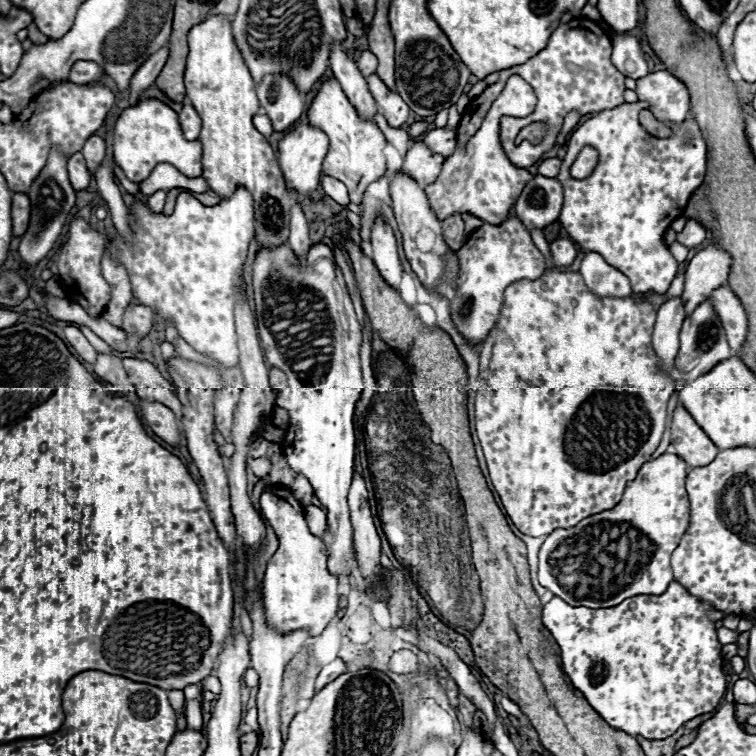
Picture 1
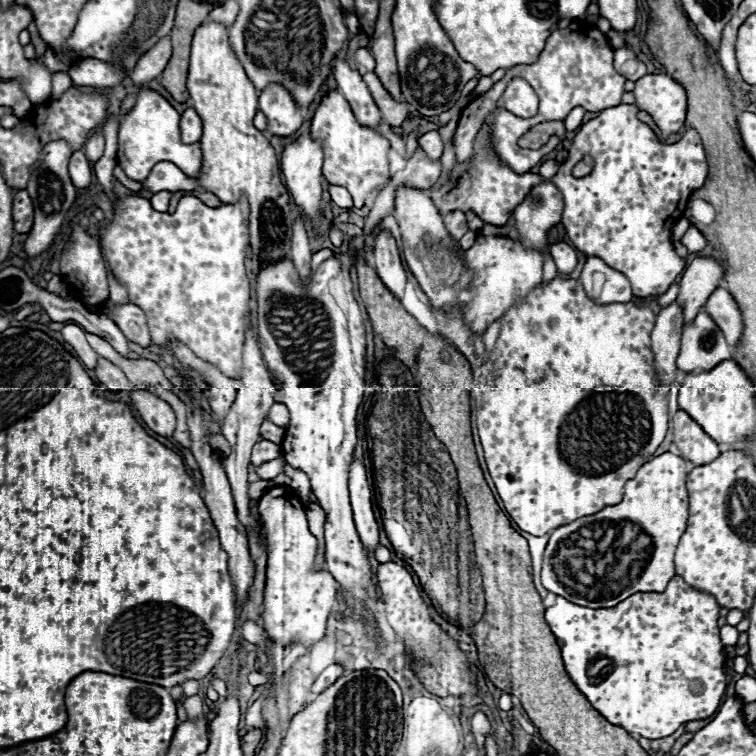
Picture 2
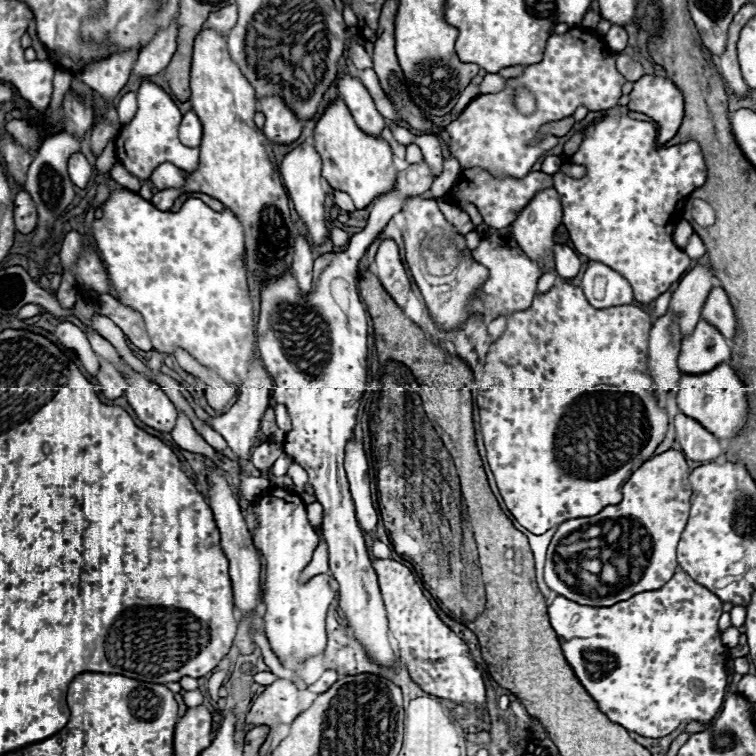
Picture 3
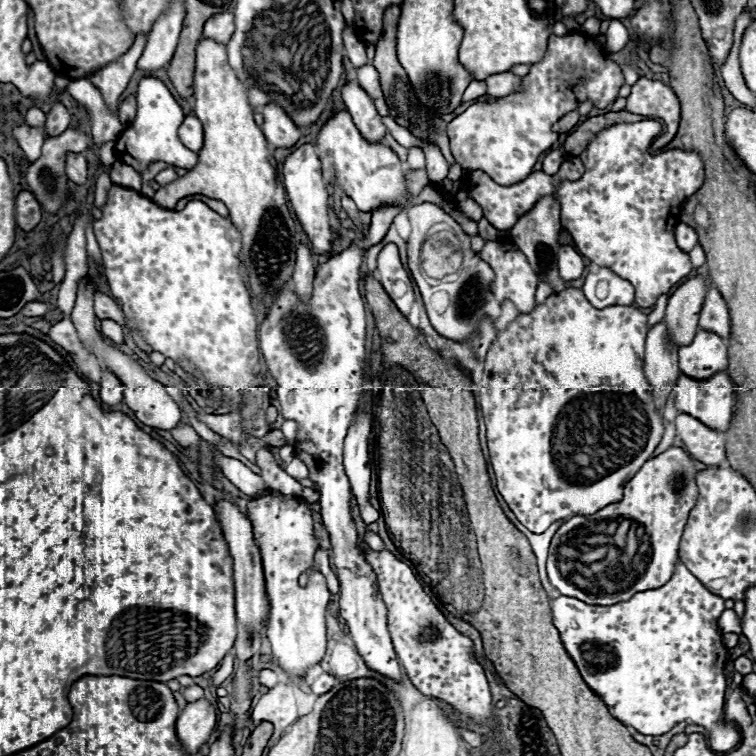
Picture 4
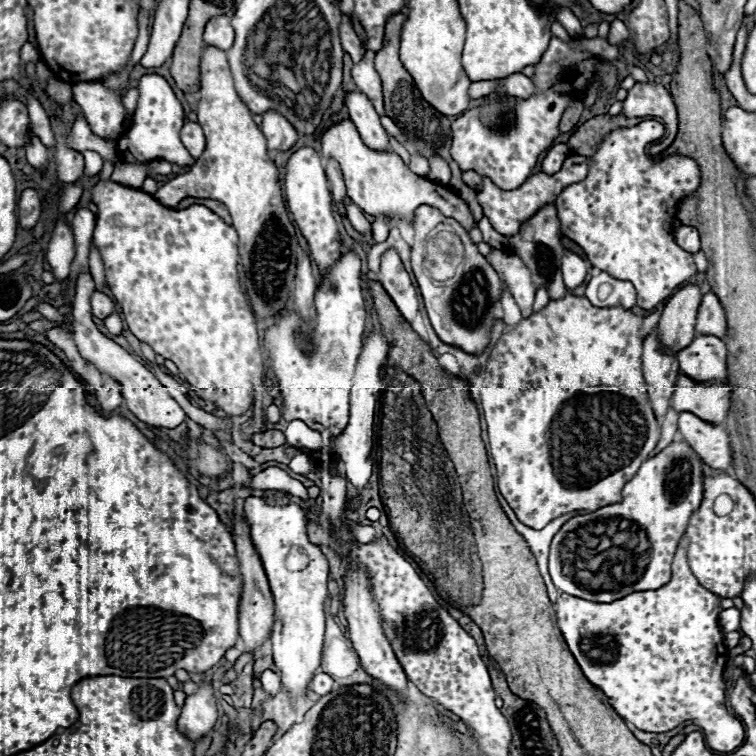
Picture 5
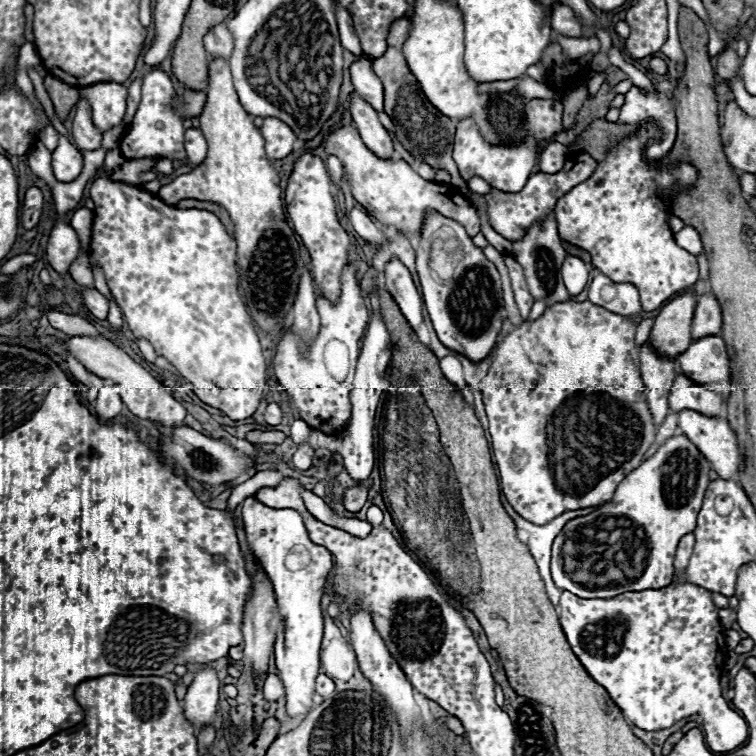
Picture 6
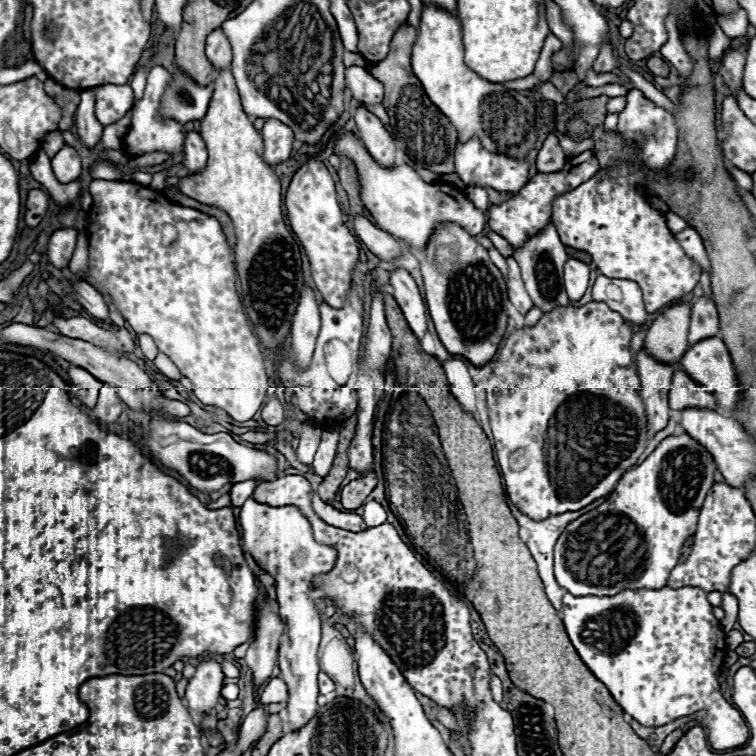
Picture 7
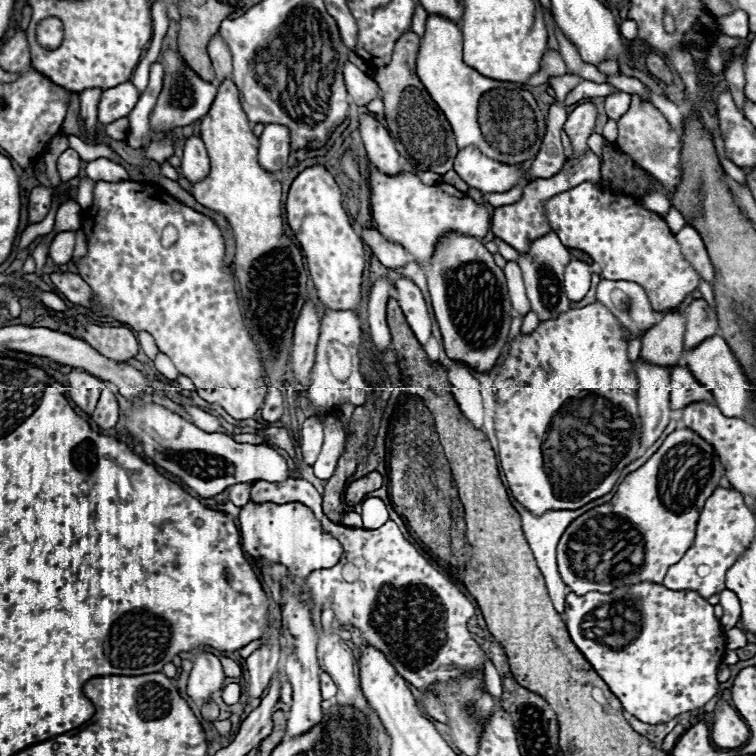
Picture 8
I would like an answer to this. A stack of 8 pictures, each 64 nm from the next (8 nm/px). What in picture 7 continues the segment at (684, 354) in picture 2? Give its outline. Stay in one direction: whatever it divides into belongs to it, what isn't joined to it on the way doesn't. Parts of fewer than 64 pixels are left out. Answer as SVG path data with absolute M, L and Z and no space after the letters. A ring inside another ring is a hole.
M704 338L688 348L688 376L710 390L728 414L738 408L740 384L722 338Z

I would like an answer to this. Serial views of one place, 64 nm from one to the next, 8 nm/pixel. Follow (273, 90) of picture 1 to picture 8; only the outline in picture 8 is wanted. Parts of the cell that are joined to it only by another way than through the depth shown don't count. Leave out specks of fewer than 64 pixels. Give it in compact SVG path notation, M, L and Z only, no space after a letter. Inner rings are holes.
M266 124L260 136L258 162L268 172L278 172L290 154L290 134L282 124Z

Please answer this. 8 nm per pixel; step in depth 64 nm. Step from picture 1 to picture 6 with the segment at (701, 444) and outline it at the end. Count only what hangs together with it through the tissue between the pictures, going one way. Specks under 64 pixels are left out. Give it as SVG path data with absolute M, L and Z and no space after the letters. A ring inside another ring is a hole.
M682 410L678 426L698 446L698 450L712 462L712 468L724 480L736 480L744 464L744 454L738 446L736 432L726 418L704 416L694 410Z

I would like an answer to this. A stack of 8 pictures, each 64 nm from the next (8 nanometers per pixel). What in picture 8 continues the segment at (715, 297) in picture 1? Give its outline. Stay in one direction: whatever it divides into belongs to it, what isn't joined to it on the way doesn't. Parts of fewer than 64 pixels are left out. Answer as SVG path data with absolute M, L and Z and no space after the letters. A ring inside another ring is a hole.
M692 300L686 308L686 336L684 336L684 350L696 348L704 338L716 334L716 312L708 308L704 300Z

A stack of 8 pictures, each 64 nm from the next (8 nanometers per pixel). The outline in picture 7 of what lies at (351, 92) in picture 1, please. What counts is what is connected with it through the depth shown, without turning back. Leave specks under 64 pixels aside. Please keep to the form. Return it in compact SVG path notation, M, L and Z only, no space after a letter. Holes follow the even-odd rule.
M360 106L354 114L358 132L360 132L360 140L364 142L366 150L370 152L370 156L384 168L392 168L394 166L394 154L396 154L396 146L394 146L394 138L390 136L390 132L384 128L384 124L380 124L380 120L366 110L366 106Z

